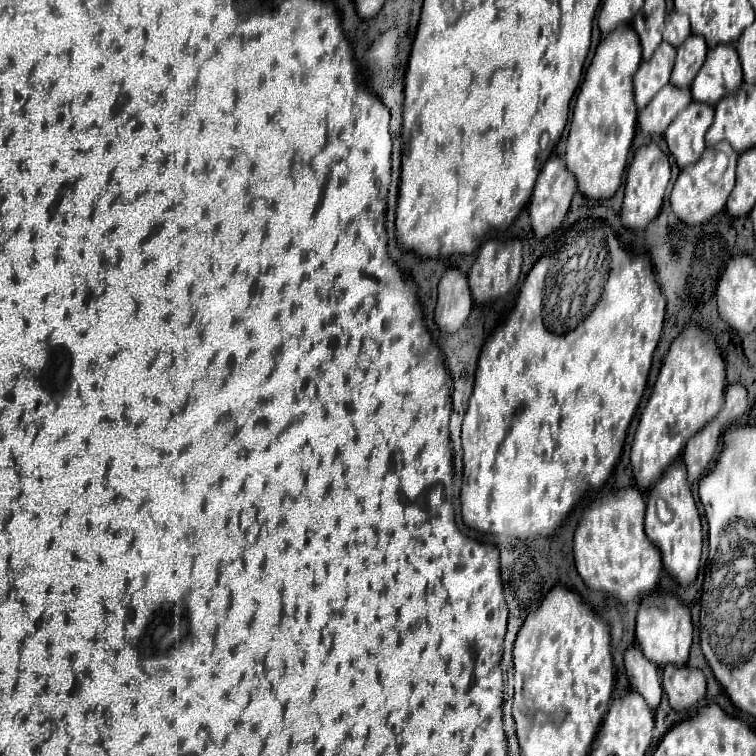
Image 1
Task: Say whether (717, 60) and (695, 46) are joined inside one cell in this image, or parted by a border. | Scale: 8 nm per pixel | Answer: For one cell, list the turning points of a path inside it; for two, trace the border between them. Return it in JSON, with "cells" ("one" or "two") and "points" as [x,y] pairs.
{"cells":"two","points":[[691,90],[691,86],[693,85],[694,79],[700,72],[702,65],[706,62],[706,57],[709,53],[709,49]]}

